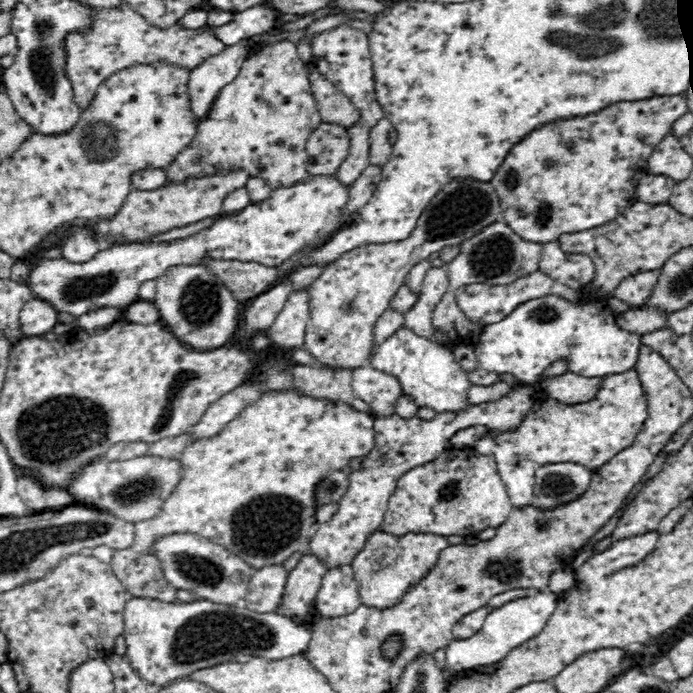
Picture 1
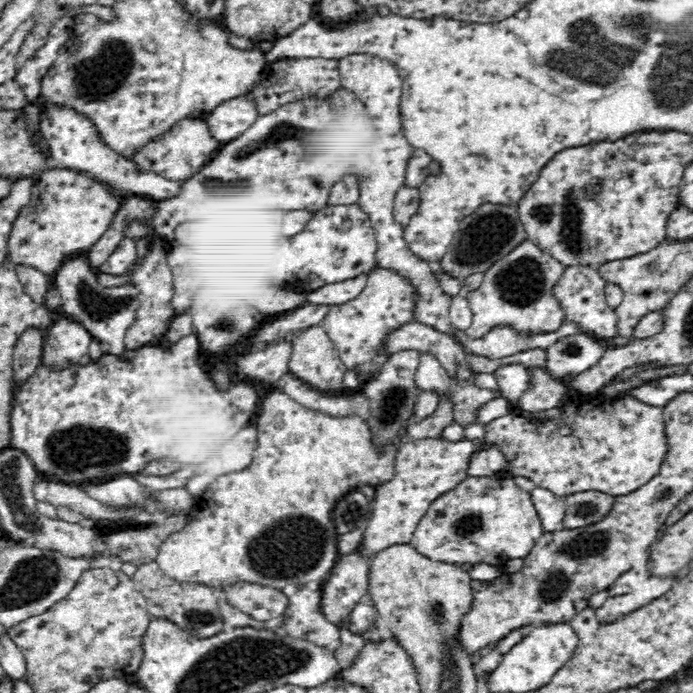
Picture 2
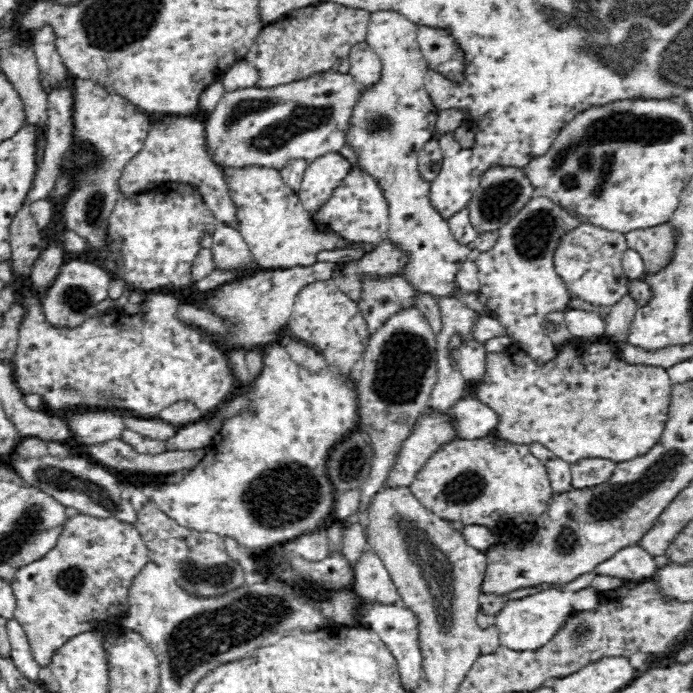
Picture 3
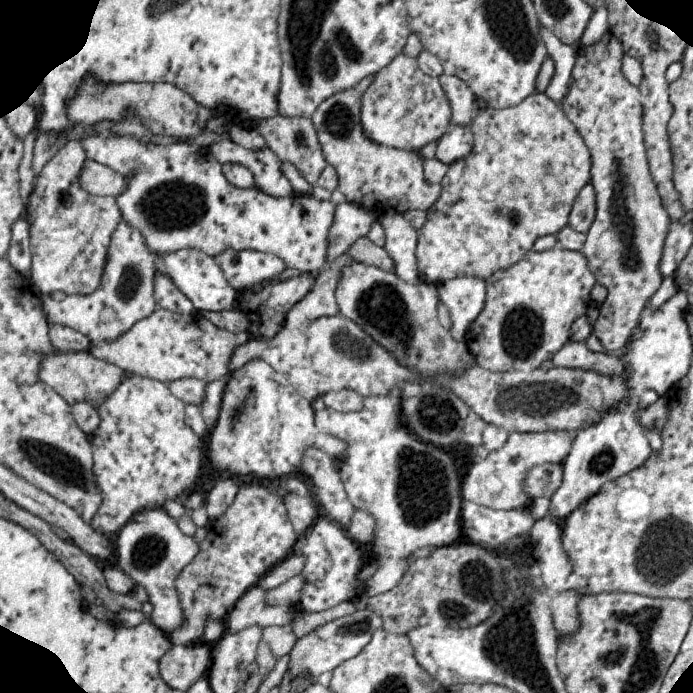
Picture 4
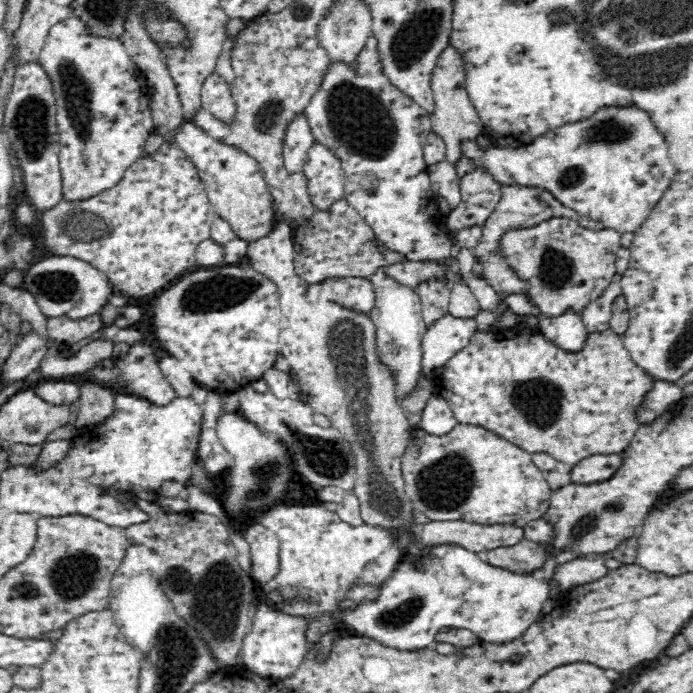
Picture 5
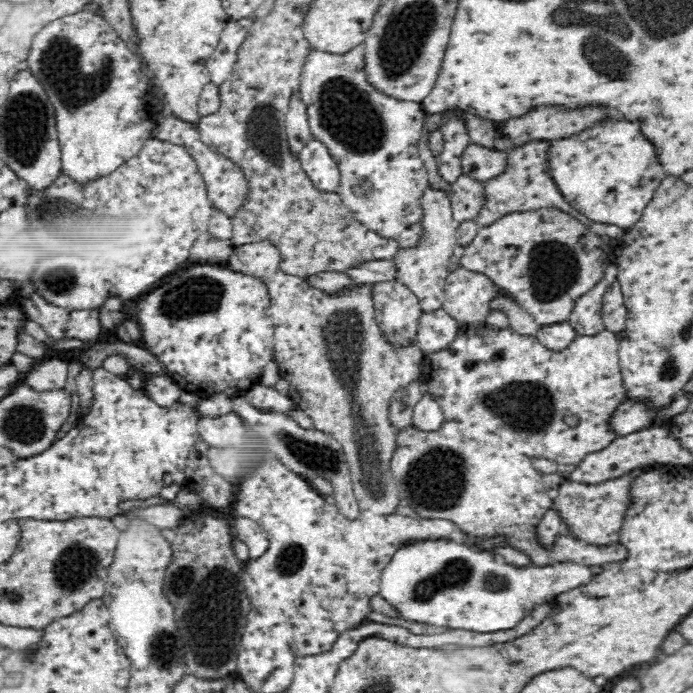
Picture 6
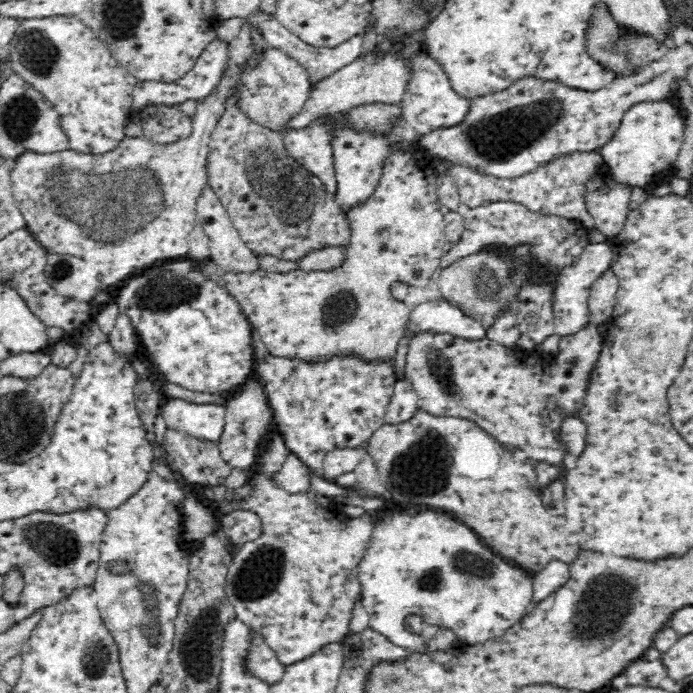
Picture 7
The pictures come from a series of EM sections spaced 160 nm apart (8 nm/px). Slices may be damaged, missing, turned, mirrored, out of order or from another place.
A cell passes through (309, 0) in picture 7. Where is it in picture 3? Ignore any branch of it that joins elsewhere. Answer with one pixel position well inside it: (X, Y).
(364, 67)

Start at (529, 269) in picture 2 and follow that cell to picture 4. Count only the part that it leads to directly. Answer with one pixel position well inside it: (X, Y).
(391, 179)

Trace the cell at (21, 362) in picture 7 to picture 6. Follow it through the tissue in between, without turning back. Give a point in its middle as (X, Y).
(51, 373)

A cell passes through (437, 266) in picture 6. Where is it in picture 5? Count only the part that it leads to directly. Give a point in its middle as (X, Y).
(435, 293)

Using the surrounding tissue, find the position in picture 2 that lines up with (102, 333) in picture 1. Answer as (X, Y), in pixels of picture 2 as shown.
(137, 357)

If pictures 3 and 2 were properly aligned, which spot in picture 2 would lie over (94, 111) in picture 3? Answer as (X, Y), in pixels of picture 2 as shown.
(69, 166)

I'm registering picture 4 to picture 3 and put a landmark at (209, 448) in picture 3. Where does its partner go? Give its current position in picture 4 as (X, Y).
(357, 517)

